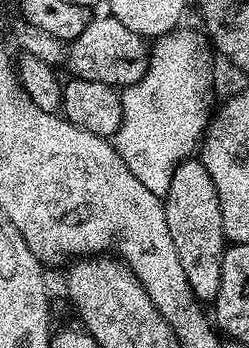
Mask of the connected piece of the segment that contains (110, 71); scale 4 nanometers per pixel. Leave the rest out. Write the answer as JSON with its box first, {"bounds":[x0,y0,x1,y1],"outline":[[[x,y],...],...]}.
{"bounds":[66,16,149,88],"outline":[[[96,16],[89,22],[86,32],[82,32],[82,36],[75,38],[67,47],[66,66],[72,69],[71,73],[75,77],[82,80],[98,80],[98,84],[125,88],[134,85],[138,80],[142,80],[148,66],[149,51],[149,43],[134,32],[130,32],[130,28],[126,28],[126,24],[122,24],[122,20],[111,16],[105,16],[105,18]]]}

